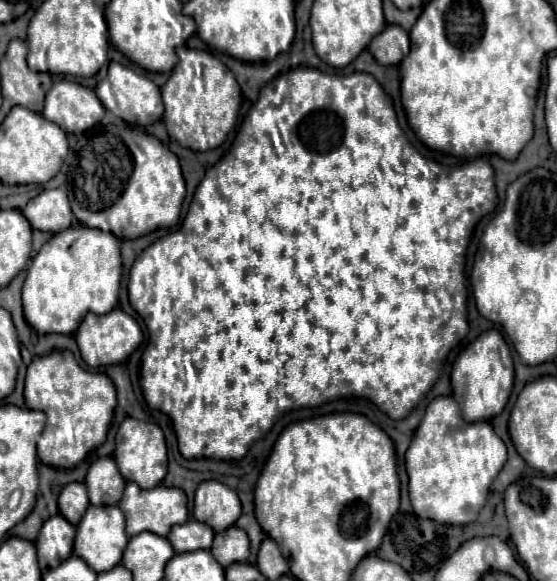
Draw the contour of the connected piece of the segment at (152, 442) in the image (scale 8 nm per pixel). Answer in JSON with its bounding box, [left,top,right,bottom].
[114,418,168,488]

